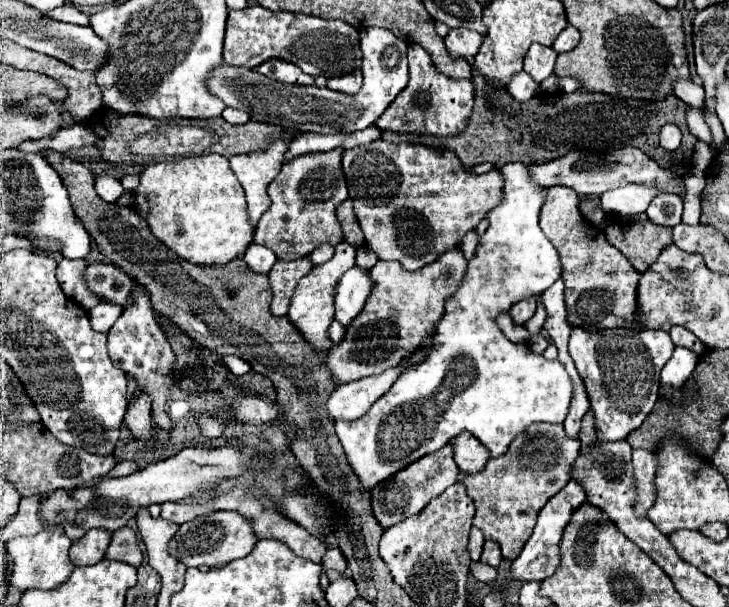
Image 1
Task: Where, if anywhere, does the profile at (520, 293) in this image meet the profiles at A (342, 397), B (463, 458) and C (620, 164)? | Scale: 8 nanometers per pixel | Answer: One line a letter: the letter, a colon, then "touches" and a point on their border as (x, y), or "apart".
A: touches (375, 401)
B: touches (475, 438)
C: touches (533, 181)

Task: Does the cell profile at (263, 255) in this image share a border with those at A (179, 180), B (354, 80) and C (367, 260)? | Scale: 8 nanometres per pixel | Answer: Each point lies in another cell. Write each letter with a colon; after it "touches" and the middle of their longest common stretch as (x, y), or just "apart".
A: touches (247, 249)
B: apart
C: apart

